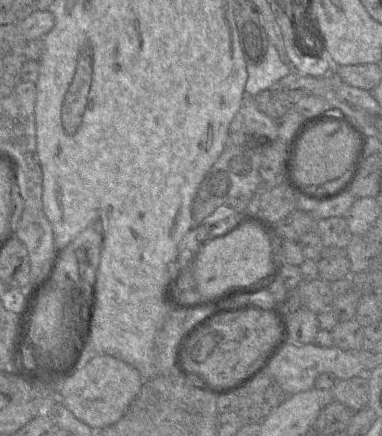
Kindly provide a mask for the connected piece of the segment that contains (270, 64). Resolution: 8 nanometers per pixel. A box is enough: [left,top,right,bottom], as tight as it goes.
[245,44,292,96]

